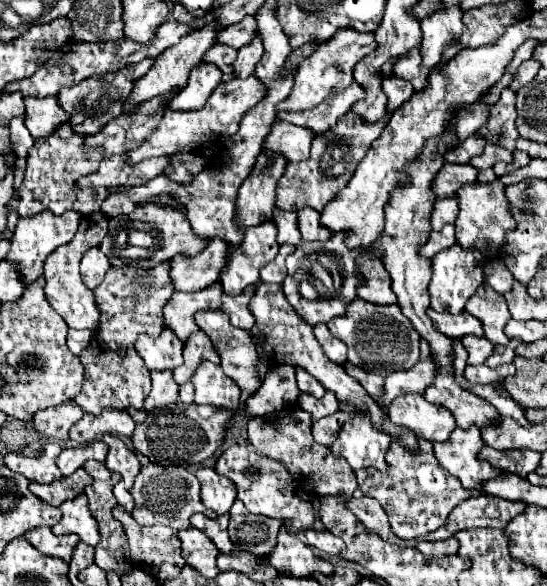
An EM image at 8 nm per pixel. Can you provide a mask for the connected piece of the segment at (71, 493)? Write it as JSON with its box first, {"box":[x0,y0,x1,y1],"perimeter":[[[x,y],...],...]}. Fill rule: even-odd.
{"box":[29,468,91,506],"perimeter":[[[79,468],[71,476],[59,478],[53,484],[37,484],[37,482],[31,482],[29,484],[29,490],[37,498],[41,498],[43,502],[47,502],[51,506],[61,506],[65,500],[71,500],[71,498],[83,494],[85,486],[89,486],[89,484],[91,484],[91,476],[83,468]]]}

